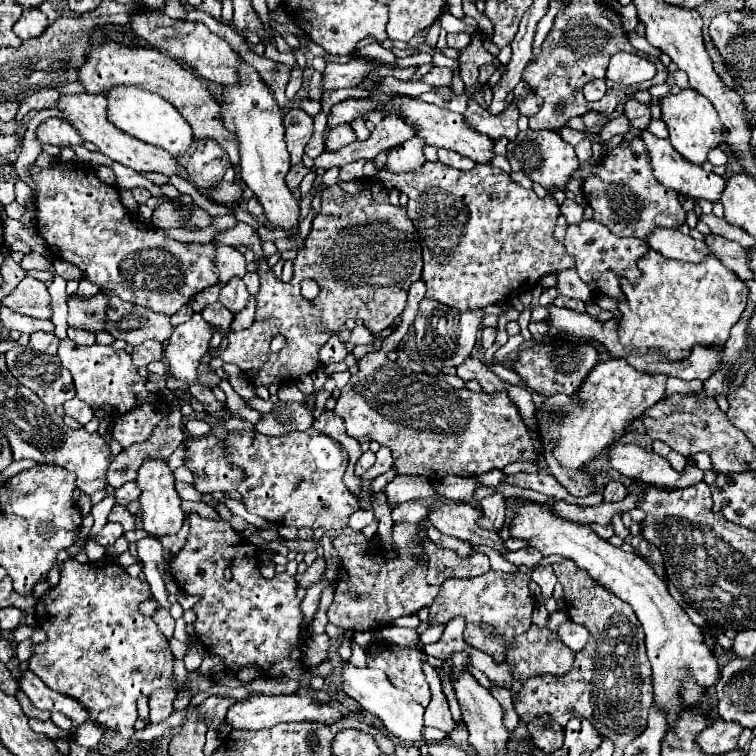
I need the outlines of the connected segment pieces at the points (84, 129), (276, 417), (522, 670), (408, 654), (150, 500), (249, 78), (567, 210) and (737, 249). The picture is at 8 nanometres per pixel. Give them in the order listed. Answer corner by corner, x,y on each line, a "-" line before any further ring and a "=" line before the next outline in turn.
68,94
68,96
60,96
58,100
58,110
64,112
66,120
80,132
82,140
88,140
92,144
98,146
98,150
102,154
106,154
108,158
112,158
114,162
120,162
136,172
158,172
164,176
172,176
172,174
180,174
182,172
182,164
166,154
166,150
150,146
146,142
140,142
136,138
130,138
128,134
122,134
122,130
118,130
116,126
110,126
108,118
106,118
106,96
104,94
=
304,400
302,402
274,402
272,412
264,414
258,424
256,430
266,434
266,436
284,436
296,430
308,430
314,422
312,410
=
532,624
532,628
526,634
520,634
518,638
514,638
512,644
506,644
506,648
508,648
506,662
512,666
514,680
518,680
518,682
526,682
528,676
540,676
540,674
562,676
574,664
574,650
570,650
558,638
556,632
550,632
548,628
540,628
536,624
=
370,644
366,648
366,656
368,656
368,668
380,668
388,674
388,680
396,686
396,688
404,688
406,692
412,694
412,698
422,704
424,708
430,704
430,688
424,676
424,662
426,662
426,652
422,648
408,648
408,646
396,646
396,644
=
146,458
136,476
136,484
142,490
142,496
140,496
142,524
144,524
144,530
154,534
156,538
162,538
166,534
176,534
184,522
184,510
180,508
182,500
174,488
174,482
176,482
174,472
166,464
166,460
154,460
154,458
=
242,62
240,82
236,86
222,86
220,104
226,128
232,130
240,142
240,168
246,186
256,194
270,226
288,230
292,232
290,238
296,238
300,220
300,198
284,182
284,176
290,170
290,154
284,144
282,110
278,102
270,96
260,74
250,64
=
572,200
562,202
562,204
560,204
560,212
562,212
564,218
568,220
568,224
580,224
580,222
582,222
584,210
582,210
580,204
576,204
576,202
572,202
=
708,236
704,242
708,244
710,254
716,256
726,268
730,268
740,280
754,278
754,274
750,274
750,252
746,248
720,236

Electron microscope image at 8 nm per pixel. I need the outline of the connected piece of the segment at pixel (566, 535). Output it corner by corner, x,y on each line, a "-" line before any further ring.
524,500
514,510
514,518
510,520
510,536
518,540
526,540
528,546
532,546
544,556
560,554
572,560
578,568
588,572
594,582
612,590
618,598
622,598
634,608
646,632
646,652
652,664
654,704
668,712
668,724
672,724
684,712
692,712
690,708
682,706
682,700
678,696
684,678
692,676
700,684
706,684
706,688
714,686
718,678
718,662
714,654
704,646
702,630
688,618
684,608
670,596
666,584
656,576
656,572
644,558
612,546
610,542
602,540
592,528
560,518
552,510
532,500

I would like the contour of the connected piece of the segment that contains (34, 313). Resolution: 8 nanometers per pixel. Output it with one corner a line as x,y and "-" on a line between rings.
26,276
14,288
14,292
2,300
2,304
12,308
18,314
24,314
24,316
42,318
42,320
52,318
48,288
44,286
44,282
40,282
40,280
32,278
32,276

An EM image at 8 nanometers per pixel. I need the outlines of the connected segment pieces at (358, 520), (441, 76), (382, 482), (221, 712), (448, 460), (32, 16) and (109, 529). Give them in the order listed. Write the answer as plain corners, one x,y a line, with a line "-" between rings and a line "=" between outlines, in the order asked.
360,508
360,510
356,510
356,512
350,516
350,526
352,526
354,530
362,530
362,528
366,528
372,520
374,520
374,512
=
434,66
424,78
422,78
422,82
426,82
426,84
430,84
430,86
438,86
438,88
450,88
452,86
452,76
454,76
454,72
450,70
450,68
438,68
438,66
=
390,468
386,474
382,474
382,476
374,478
374,480
370,482
370,488
372,488
374,492
382,492
382,490
386,488
386,484
388,484
388,482
392,482
392,480
394,480
394,468
=
210,696
206,698
206,702
202,702
202,714
206,716
206,720
214,722
214,720
222,720
228,712
228,708
234,704
234,698
220,698
220,696
=
414,282
408,292
408,302
401,314
402,322
394,333
388,336
378,352
370,352
360,360
360,370
350,378
350,382
342,388
338,404
334,412
342,416
346,434
352,438
368,436
370,440
378,442
380,446
388,446
394,458
394,468
398,476
426,476
434,482
442,480
448,474
458,476
480,476
494,468
504,468
506,464
530,460
536,462
540,456
540,450
536,450
534,440
524,426
518,408
510,402
510,398
504,392
498,394
482,394
482,392
470,392
466,388
452,388
446,382
440,382
434,374
426,372
412,372
410,368
402,368
396,362
388,360
388,352
398,347
402,338
408,333
418,304
422,302
426,294
426,284
=
26,8
22,12
22,18
14,24
14,32
22,40
30,40
30,38
38,38
38,34
46,30
46,26
48,26
48,18
38,8
=
108,522
108,524
96,534
96,542
98,542
100,546
112,546
122,534
124,534
124,528
122,528
120,524

